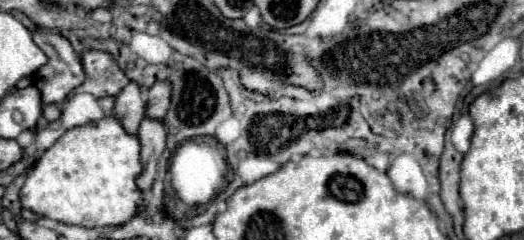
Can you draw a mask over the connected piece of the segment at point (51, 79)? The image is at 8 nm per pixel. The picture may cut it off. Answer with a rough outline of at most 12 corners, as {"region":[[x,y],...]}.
{"region":[[37,30],[49,56],[33,82],[45,104],[61,104],[85,80],[81,58],[61,34]]}

